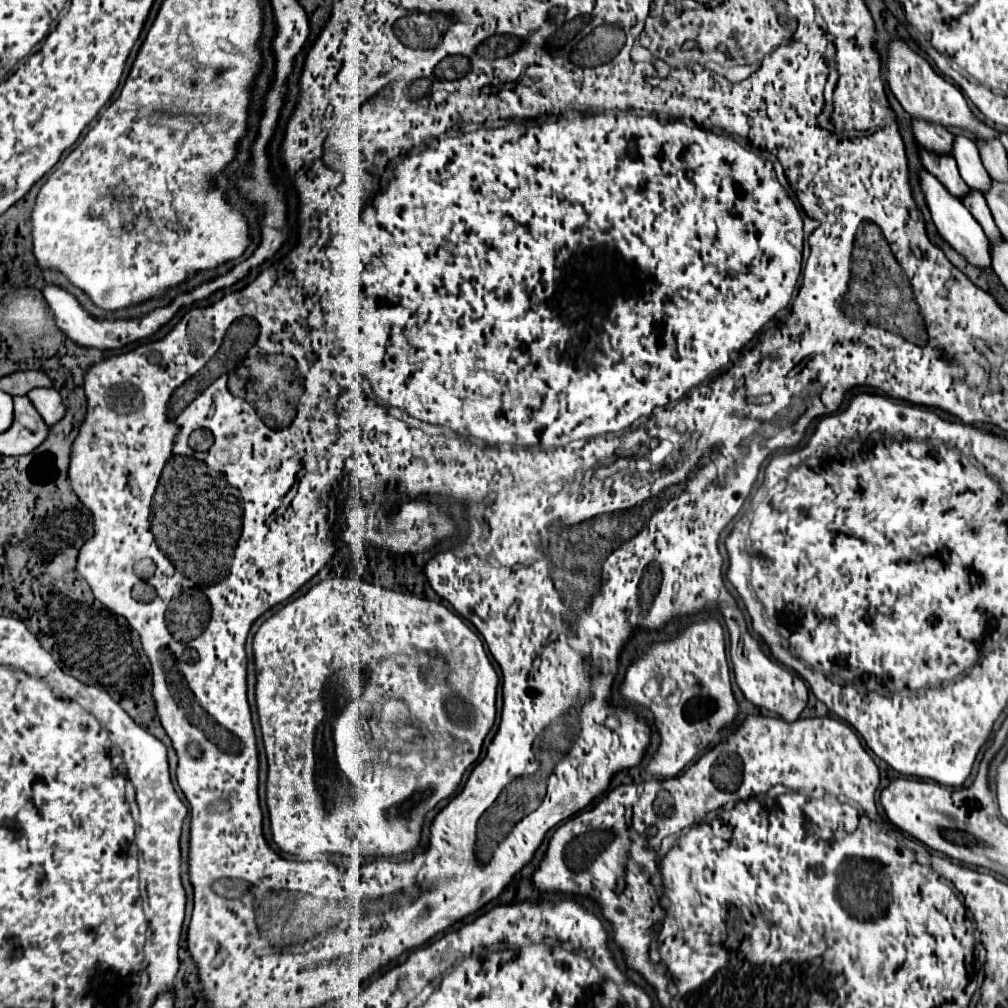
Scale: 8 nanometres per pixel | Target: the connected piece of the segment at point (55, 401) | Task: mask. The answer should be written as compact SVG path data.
M38 387L38 389L32 389L26 397L32 401L32 405L38 409L38 413L42 415L42 419L48 425L54 425L56 421L62 419L64 405L62 405L62 399L60 399L56 389L52 389L52 387L50 389Z

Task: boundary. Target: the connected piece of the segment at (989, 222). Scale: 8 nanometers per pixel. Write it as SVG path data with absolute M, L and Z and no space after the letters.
M970 189L970 191L962 197L962 203L964 203L966 209L974 215L974 219L982 225L986 237L996 243L996 241L1000 239L1000 231L998 231L992 215L990 215L990 209L988 209L988 205L986 205L984 195L982 195L982 193L974 193L974 189Z

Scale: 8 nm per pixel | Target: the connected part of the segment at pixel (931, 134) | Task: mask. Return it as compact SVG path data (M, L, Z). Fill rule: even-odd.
M912 119L912 131L916 141L934 151L934 153L950 153L950 145L954 141L954 135L944 125L930 125L920 119Z

